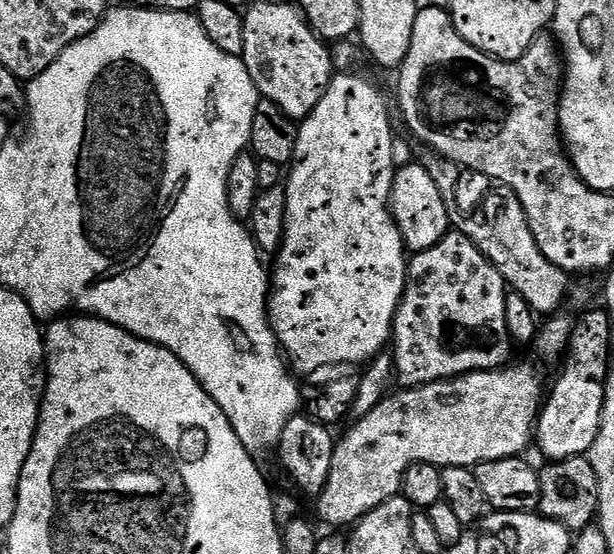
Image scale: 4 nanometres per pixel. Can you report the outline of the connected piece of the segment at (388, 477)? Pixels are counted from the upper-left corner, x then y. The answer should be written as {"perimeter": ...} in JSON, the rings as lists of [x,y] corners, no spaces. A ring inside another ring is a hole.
{"perimeter":[[[518,364],[515,368],[511,366],[503,366],[496,368],[492,372],[470,372],[467,376],[455,376],[453,380],[438,380],[434,384],[421,384],[418,388],[406,388],[398,390],[393,394],[387,394],[382,397],[382,401],[372,410],[368,410],[368,414],[357,417],[353,422],[354,425],[347,430],[343,436],[337,437],[334,445],[334,453],[332,454],[332,470],[328,470],[328,482],[324,486],[324,490],[316,497],[318,504],[318,516],[326,524],[331,524],[331,529],[342,530],[338,528],[349,529],[351,526],[363,520],[369,512],[376,510],[376,506],[380,506],[384,502],[388,502],[393,496],[399,495],[402,490],[402,479],[404,474],[411,468],[413,464],[437,464],[439,468],[451,468],[452,466],[460,466],[461,468],[474,468],[484,462],[492,462],[493,460],[507,460],[513,456],[521,457],[526,447],[531,447],[532,437],[536,432],[538,423],[538,413],[542,410],[544,403],[544,388],[542,392],[542,380],[538,377],[538,372],[530,364]]]}

